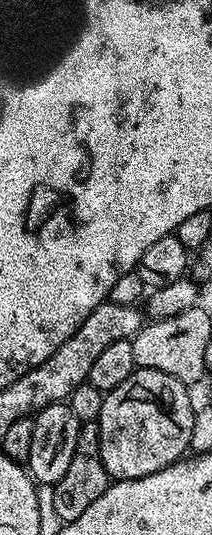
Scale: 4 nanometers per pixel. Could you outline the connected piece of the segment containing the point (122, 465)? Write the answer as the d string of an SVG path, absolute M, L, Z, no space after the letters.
M135 367L134 372L120 382L112 391L102 397L102 409L98 415L100 430L100 458L115 481L135 480L166 468L174 461L183 459L190 448L190 439L194 433L195 405L190 405L187 385L160 370L148 370Z

